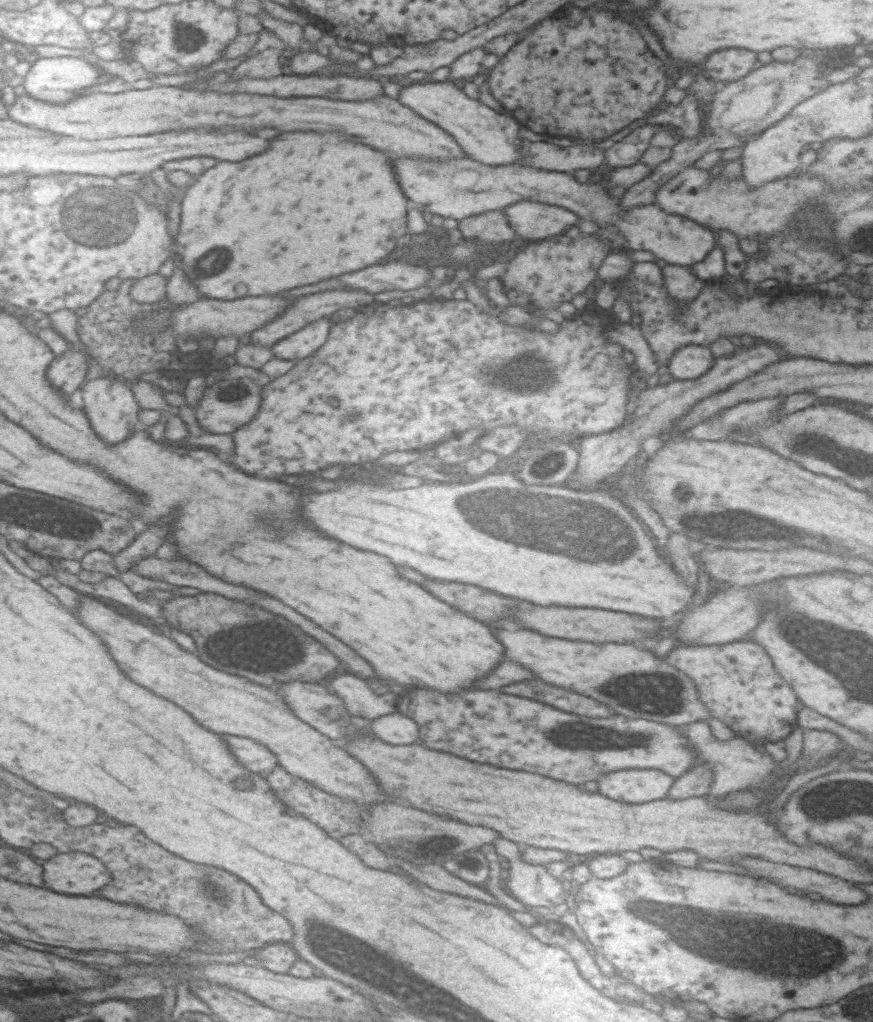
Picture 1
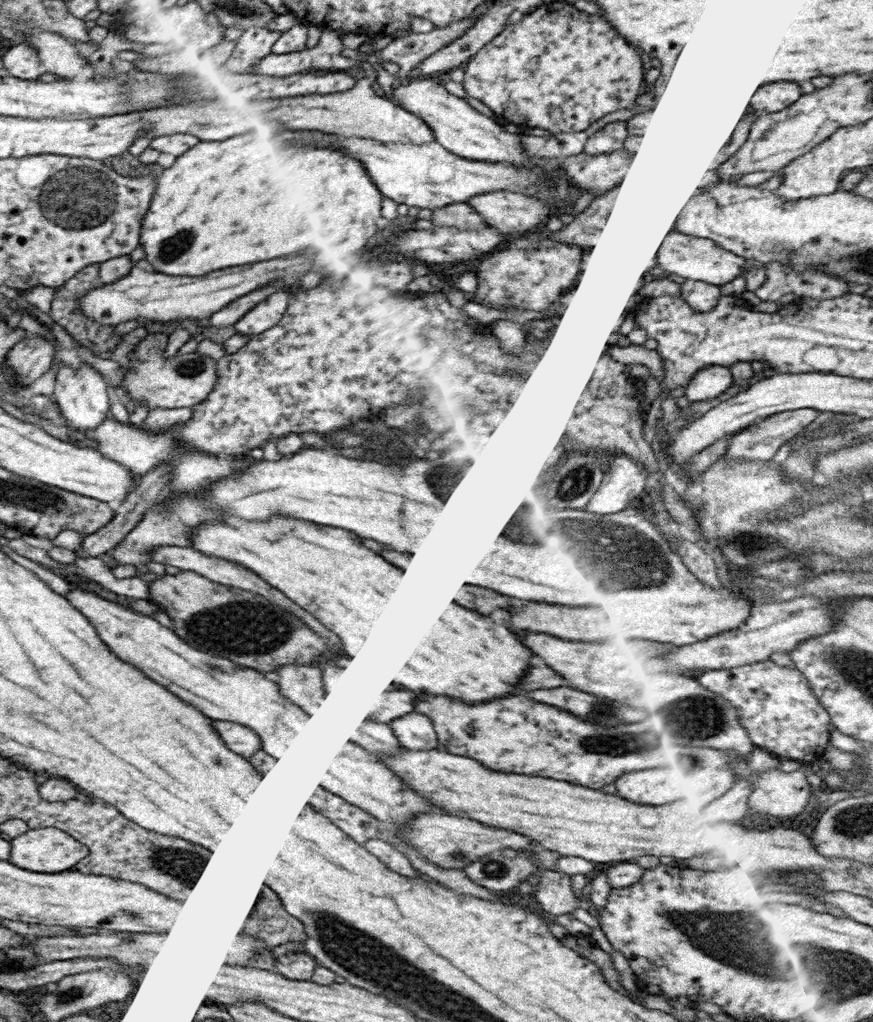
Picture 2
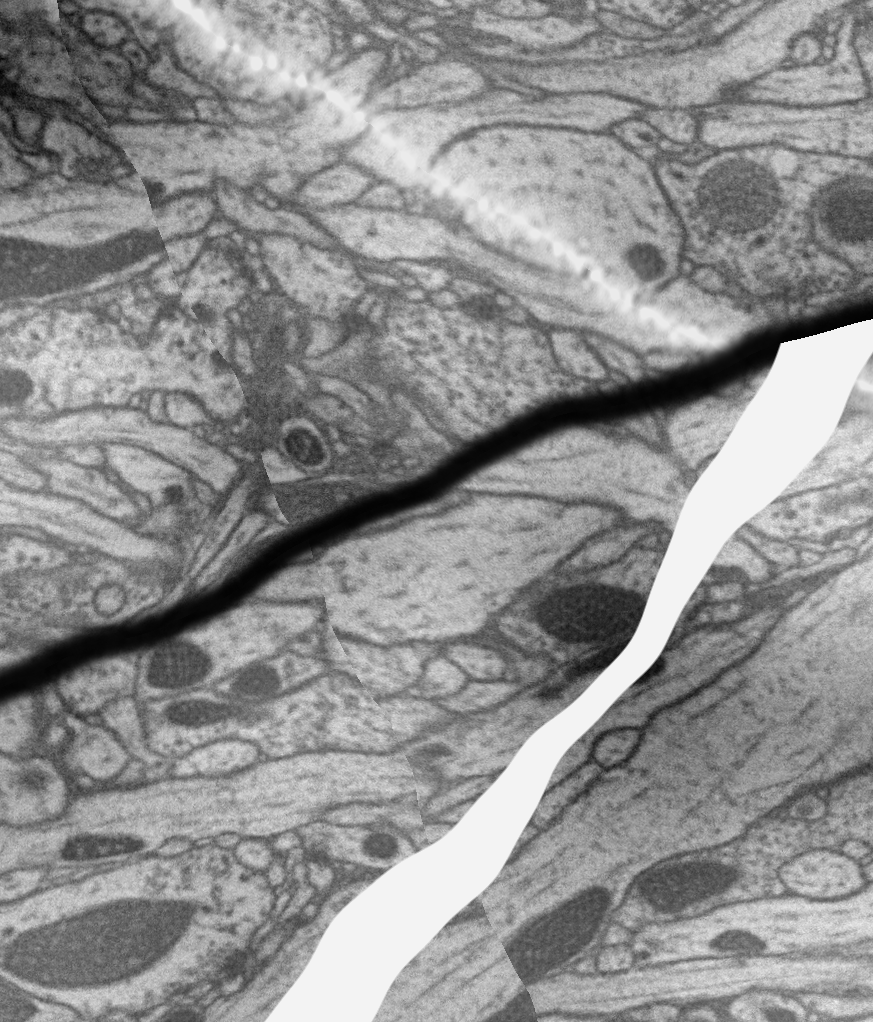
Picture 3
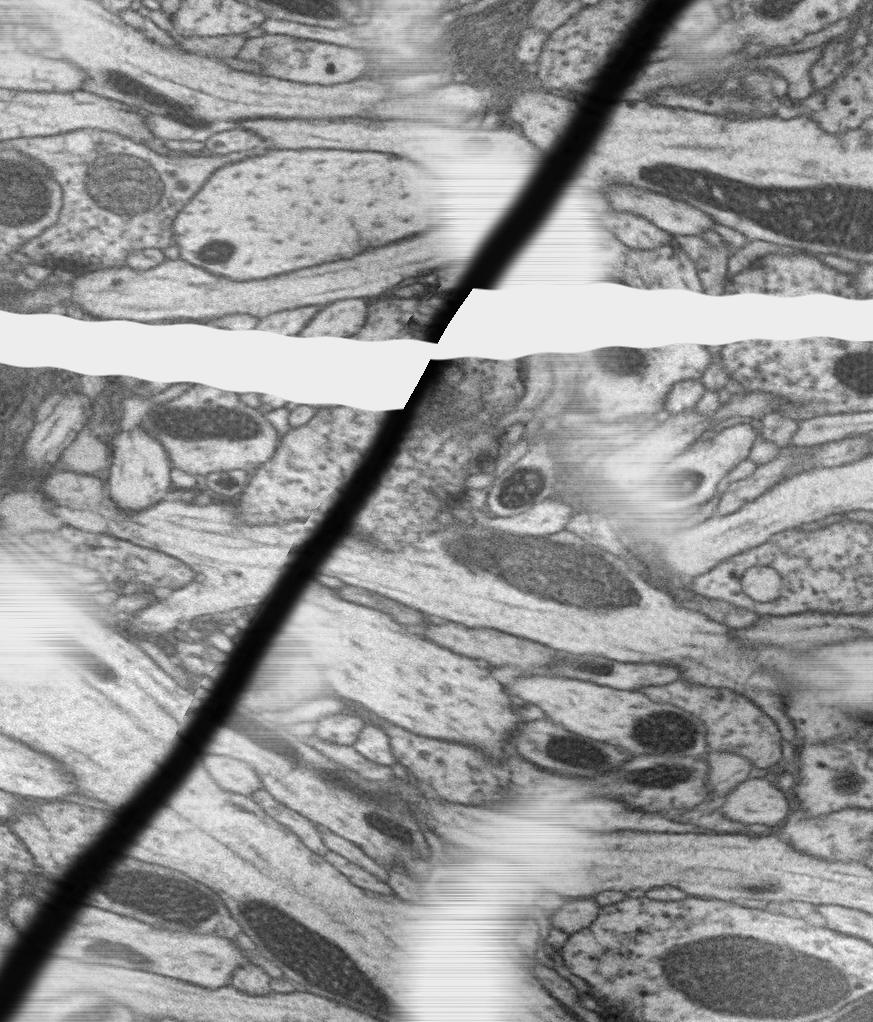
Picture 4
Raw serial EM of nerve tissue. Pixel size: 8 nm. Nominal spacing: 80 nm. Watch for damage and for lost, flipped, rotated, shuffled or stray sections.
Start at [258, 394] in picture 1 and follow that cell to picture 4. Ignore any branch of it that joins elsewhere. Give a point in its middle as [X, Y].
[205, 431]

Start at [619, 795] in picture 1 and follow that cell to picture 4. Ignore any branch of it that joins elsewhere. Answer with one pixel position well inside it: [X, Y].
[599, 815]

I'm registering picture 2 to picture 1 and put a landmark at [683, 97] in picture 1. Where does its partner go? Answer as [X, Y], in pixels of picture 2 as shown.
[656, 87]

